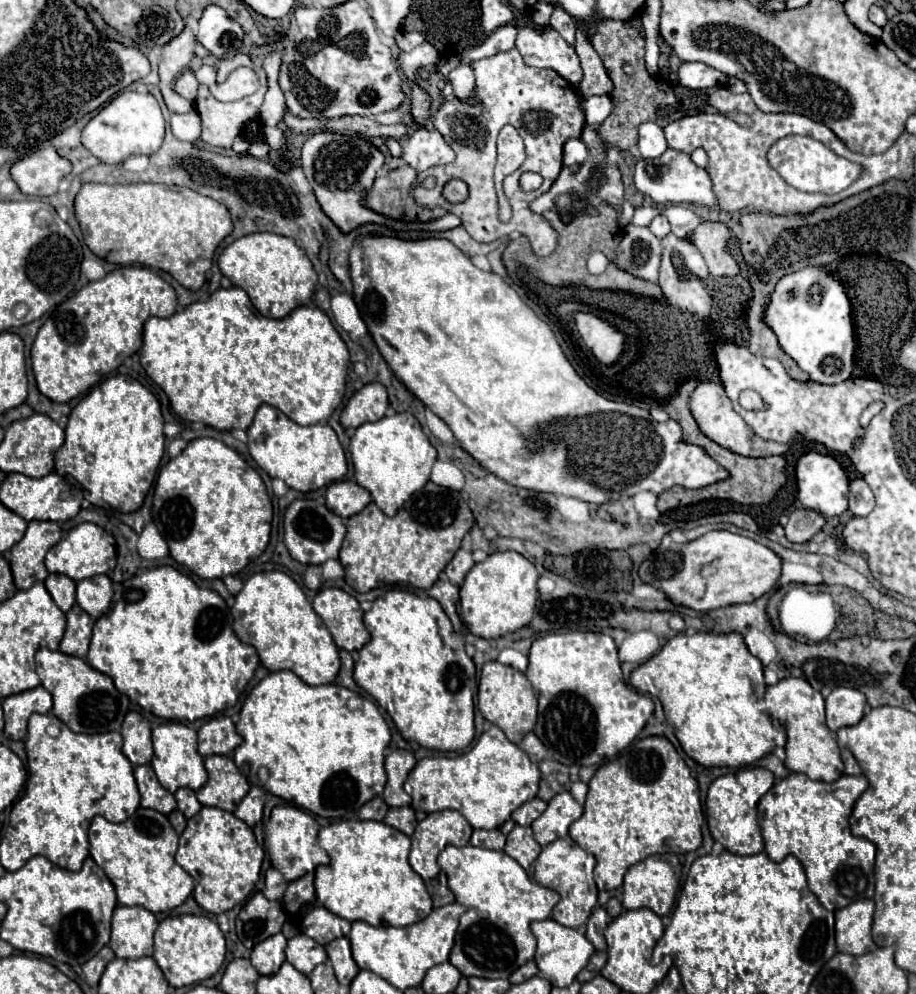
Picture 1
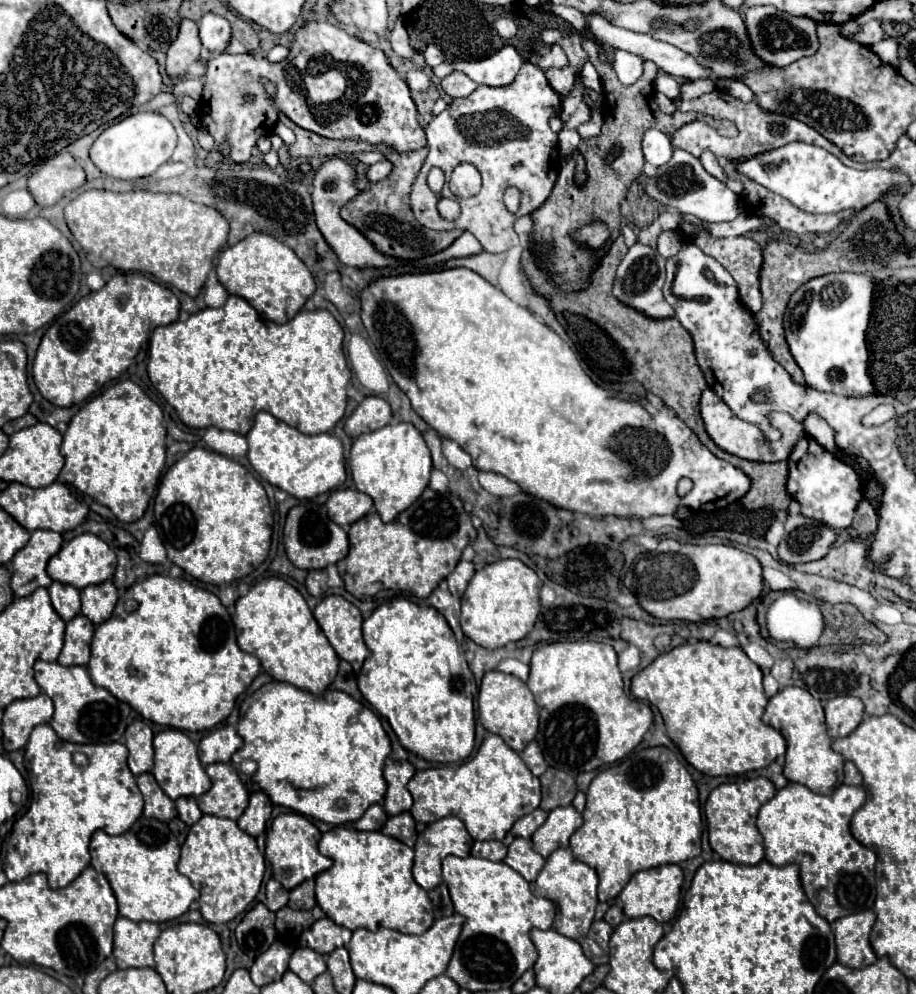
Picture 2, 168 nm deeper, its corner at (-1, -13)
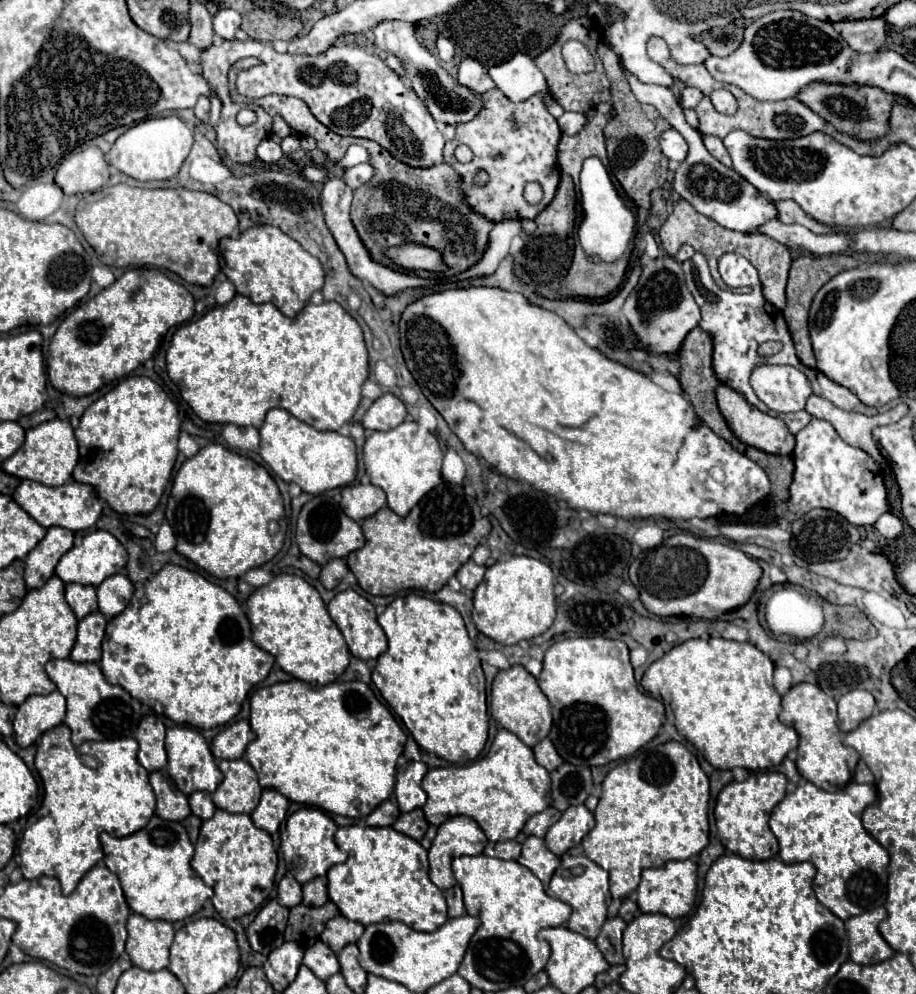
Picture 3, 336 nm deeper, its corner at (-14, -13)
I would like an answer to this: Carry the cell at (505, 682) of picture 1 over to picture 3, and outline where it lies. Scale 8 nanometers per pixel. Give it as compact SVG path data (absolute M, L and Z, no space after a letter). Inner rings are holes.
M511 666L507 670L499 670L499 674L495 676L493 686L491 686L489 714L505 730L519 736L531 748L549 734L553 724L551 706L549 706L547 696L541 692L537 680L523 666Z

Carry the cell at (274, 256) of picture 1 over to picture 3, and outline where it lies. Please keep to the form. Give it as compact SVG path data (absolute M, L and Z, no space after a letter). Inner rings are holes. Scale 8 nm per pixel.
M257 224L239 236L219 240L219 254L221 270L235 284L239 294L251 298L255 304L271 302L287 318L293 318L309 302L311 294L323 288L325 272L319 260L281 228L269 224Z

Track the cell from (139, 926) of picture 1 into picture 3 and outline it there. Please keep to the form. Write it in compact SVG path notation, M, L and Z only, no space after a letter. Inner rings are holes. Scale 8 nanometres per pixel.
M131 914L126 924L129 938L125 951L131 962L143 970L163 970L169 964L169 946L173 942L173 924L167 920L149 920Z

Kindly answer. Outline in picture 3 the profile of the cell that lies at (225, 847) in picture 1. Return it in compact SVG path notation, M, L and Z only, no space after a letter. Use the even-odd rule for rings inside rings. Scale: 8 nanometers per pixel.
M217 810L211 820L201 824L199 840L195 844L195 856L191 860L193 870L208 886L213 886L213 906L223 920L241 918L257 910L273 890L278 856L269 832L255 828L249 814L231 814Z

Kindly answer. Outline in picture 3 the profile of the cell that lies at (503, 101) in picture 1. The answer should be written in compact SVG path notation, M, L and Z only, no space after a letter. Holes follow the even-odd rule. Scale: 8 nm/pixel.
M491 90L483 94L483 102L485 108L481 110L481 114L467 124L459 124L455 140L445 144L445 162L459 172L461 190L467 204L475 212L493 222L501 222L507 218L535 218L553 200L559 184L561 174L555 164L555 156L561 130L555 118L547 112L541 96L533 96L525 102L515 104L507 100L503 92ZM459 144L467 144L473 150L473 162L461 164L455 160L453 152ZM495 154L503 154L503 158L495 158ZM479 170L485 170L489 174L489 184L473 184L473 178ZM527 182L539 182L543 188L543 200L535 206L523 198L523 188Z

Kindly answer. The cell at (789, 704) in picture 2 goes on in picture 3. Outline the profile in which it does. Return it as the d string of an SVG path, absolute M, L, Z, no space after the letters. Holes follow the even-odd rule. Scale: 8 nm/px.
M803 682L803 684L791 686L791 690L783 696L781 706L783 706L781 722L785 722L787 726L793 726L799 734L799 748L797 748L799 774L827 792L843 788L851 780L851 770L847 766L847 758L851 756L851 752L841 742L835 700L827 696L819 686Z

